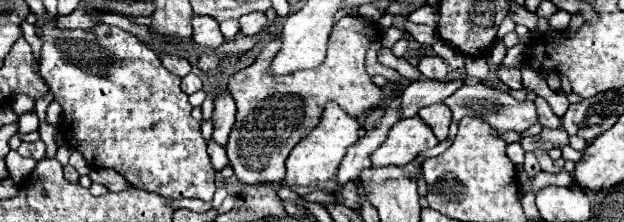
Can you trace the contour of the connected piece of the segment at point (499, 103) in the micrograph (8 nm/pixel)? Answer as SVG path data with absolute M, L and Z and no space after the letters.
M478 84L478 86L464 86L460 90L456 90L450 98L444 100L444 104L452 110L452 116L454 116L454 122L458 122L460 118L464 116L480 116L480 120L486 120L492 128L496 130L502 130L502 132L508 132L508 130L516 130L516 132L524 132L526 128L534 126L536 124L536 108L534 108L534 102L518 102L514 100L510 94L506 92L500 92L500 90L494 90L494 88L488 88L484 84Z

